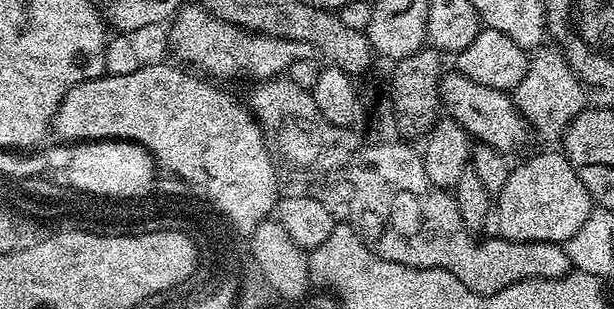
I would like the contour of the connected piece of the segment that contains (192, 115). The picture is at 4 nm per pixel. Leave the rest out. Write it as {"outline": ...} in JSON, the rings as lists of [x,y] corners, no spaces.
{"outline":[[[142,65],[140,70],[131,72],[131,76],[102,77],[81,82],[61,102],[53,118],[52,129],[57,130],[61,140],[104,140],[124,139],[146,148],[170,175],[177,170],[185,178],[205,186],[213,199],[221,202],[221,207],[229,210],[228,215],[237,222],[242,230],[252,232],[274,213],[279,201],[277,194],[278,167],[265,147],[265,138],[261,134],[261,125],[253,117],[244,101],[236,102],[229,94],[224,94],[217,85],[204,77],[173,66]]]}

